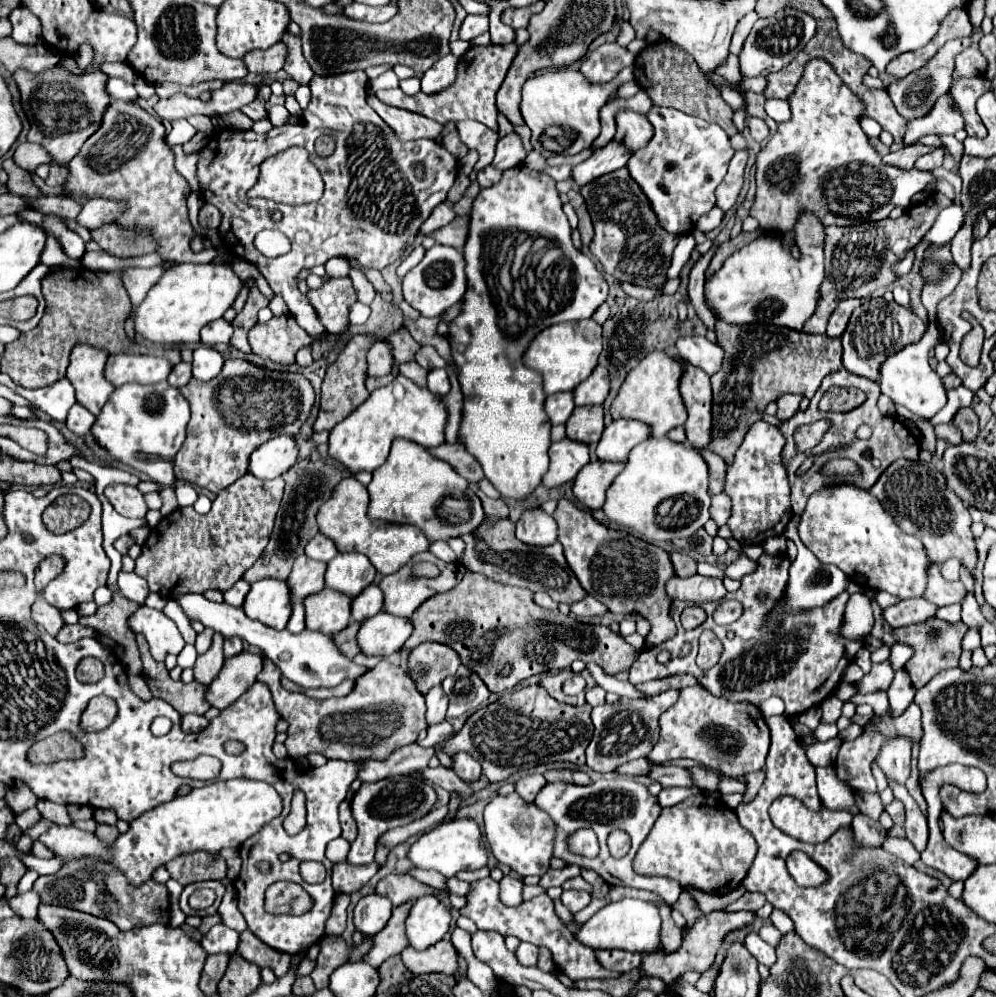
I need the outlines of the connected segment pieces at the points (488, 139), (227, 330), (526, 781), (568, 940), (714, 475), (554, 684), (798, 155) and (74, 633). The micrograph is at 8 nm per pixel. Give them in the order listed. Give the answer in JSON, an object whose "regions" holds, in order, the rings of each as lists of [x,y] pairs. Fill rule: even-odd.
{"regions":[[[[458,121],[456,125],[458,125],[458,133],[460,133],[462,143],[468,149],[476,149],[480,155],[478,163],[474,165],[474,171],[480,171],[486,165],[490,165],[490,161],[494,157],[494,147],[496,147],[498,135],[478,121]]],[[[216,319],[214,323],[208,323],[200,333],[200,343],[204,345],[220,345],[228,343],[232,335],[232,325],[224,319]]],[[[526,775],[520,781],[516,781],[516,793],[526,803],[532,803],[544,785],[546,785],[546,779],[542,775]]],[[[486,877],[486,879],[478,879],[476,883],[470,883],[470,891],[466,895],[466,907],[460,909],[460,915],[472,919],[478,925],[478,929],[498,931],[500,935],[514,935],[520,941],[528,941],[534,945],[546,945],[552,951],[554,965],[572,981],[574,979],[606,979],[606,977],[616,975],[614,971],[604,969],[596,961],[594,949],[582,947],[582,943],[574,939],[574,933],[570,933],[570,929],[554,913],[552,899],[548,895],[538,895],[530,901],[522,901],[516,907],[506,907],[498,899],[498,883]]],[[[698,449],[702,459],[708,463],[708,471],[710,471],[710,487],[708,493],[716,495],[722,491],[722,483],[724,483],[724,475],[726,475],[726,463],[720,455],[714,455],[710,449]]],[[[562,671],[562,673],[558,673],[558,675],[548,675],[548,677],[544,677],[544,679],[540,681],[540,685],[542,685],[556,701],[562,701],[562,703],[570,703],[570,705],[572,705],[572,697],[568,697],[568,695],[562,693],[562,683],[564,683],[570,675],[572,675],[572,671]]],[[[810,59],[806,63],[794,93],[788,97],[788,103],[792,117],[784,123],[778,123],[778,129],[768,145],[756,155],[756,201],[750,209],[750,215],[762,225],[762,229],[776,233],[792,231],[804,211],[816,215],[822,225],[846,227],[880,221],[886,219],[888,213],[898,205],[898,189],[902,189],[902,179],[908,179],[910,189],[924,189],[928,183],[932,187],[936,185],[932,173],[918,169],[902,171],[882,163],[880,155],[872,149],[858,123],[864,109],[862,101],[850,89],[846,89],[836,71],[824,59]]],[[[64,625],[56,639],[60,643],[70,643],[70,641],[80,641],[84,637],[96,637],[96,631],[90,631],[90,627],[82,627],[82,625]]]]}

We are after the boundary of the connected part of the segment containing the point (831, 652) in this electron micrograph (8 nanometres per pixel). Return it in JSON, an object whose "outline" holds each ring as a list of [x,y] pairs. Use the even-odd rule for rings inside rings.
{"outline":[[[764,553],[758,559],[758,569],[752,575],[746,575],[742,579],[742,587],[736,593],[726,595],[726,599],[736,599],[744,607],[744,613],[740,615],[740,619],[730,625],[714,623],[712,613],[718,603],[702,603],[700,607],[708,613],[706,623],[692,631],[686,631],[680,625],[680,613],[688,603],[672,601],[670,615],[678,625],[678,633],[672,639],[652,649],[644,649],[638,655],[638,659],[630,667],[630,683],[638,685],[650,679],[664,679],[676,673],[690,673],[690,675],[696,675],[698,683],[706,691],[710,691],[712,695],[718,693],[716,697],[724,697],[728,701],[746,701],[752,705],[760,705],[768,697],[778,695],[786,703],[786,713],[784,713],[786,717],[792,717],[792,715],[796,717],[802,711],[810,709],[812,705],[818,705],[820,701],[824,701],[828,695],[834,693],[840,681],[840,673],[842,673],[838,667],[840,659],[842,659],[842,669],[854,659],[852,653],[846,649],[850,641],[846,641],[840,635],[840,623],[842,623],[844,605],[848,601],[848,593],[844,591],[842,595],[838,595],[838,599],[832,599],[830,603],[826,603],[826,607],[820,607],[818,611],[806,611],[806,615],[794,615],[794,619],[784,619],[782,623],[778,623],[778,627],[766,627],[762,625],[762,619],[766,619],[766,611],[770,611],[770,607],[774,607],[774,603],[778,603],[778,599],[782,597],[782,587],[786,585],[786,579],[788,579],[788,567],[790,563],[786,557]],[[744,587],[748,589],[748,597],[744,597]],[[706,629],[716,633],[716,637],[724,645],[724,651],[718,665],[714,665],[708,671],[700,671],[694,665],[694,657],[698,649],[700,631],[706,631]],[[728,631],[734,633],[732,639],[726,637]],[[684,643],[690,643],[692,651],[686,657],[680,657],[680,647]],[[662,649],[668,649],[672,653],[672,661],[666,665],[660,665],[656,661],[656,655]]]}

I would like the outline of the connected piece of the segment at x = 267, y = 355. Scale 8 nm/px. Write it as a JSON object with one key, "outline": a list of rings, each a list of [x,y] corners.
{"outline":[[[292,315],[272,317],[268,323],[256,323],[248,333],[248,341],[256,355],[280,365],[292,365],[294,355],[300,349],[318,343],[318,339],[308,335]]]}

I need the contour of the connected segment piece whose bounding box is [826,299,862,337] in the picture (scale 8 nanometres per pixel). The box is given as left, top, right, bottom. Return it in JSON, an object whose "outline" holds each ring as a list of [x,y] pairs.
{"outline":[[[844,299],[838,303],[838,307],[834,309],[834,313],[830,315],[828,319],[828,327],[826,327],[826,335],[832,335],[832,337],[840,337],[846,329],[846,323],[852,315],[852,311],[860,305],[862,301],[858,299]]]}

